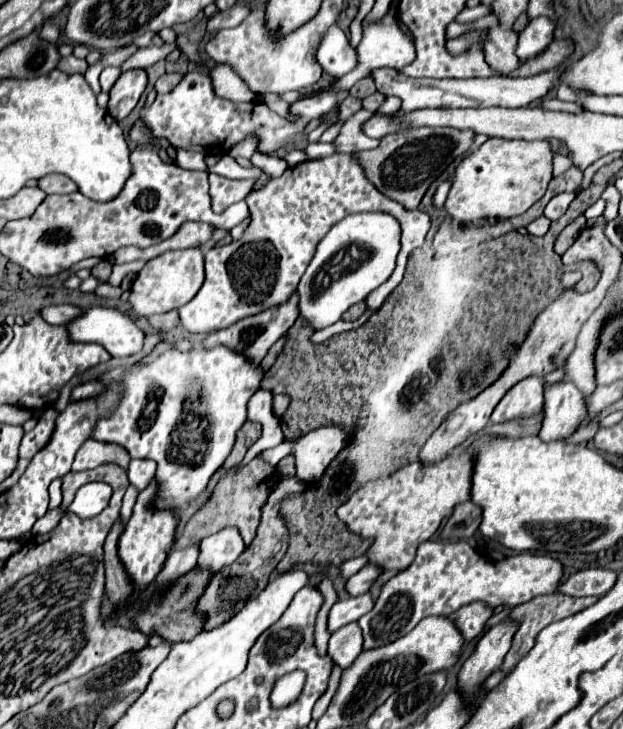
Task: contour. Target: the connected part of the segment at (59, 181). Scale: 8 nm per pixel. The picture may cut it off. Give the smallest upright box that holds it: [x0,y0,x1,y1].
[37,175,75,195]

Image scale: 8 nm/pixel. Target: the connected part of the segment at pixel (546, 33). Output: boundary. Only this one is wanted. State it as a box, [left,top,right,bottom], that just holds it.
[515,15,555,61]

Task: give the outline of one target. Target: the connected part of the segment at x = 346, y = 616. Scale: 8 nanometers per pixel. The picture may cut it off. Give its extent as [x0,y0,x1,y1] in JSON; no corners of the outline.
[329,593,373,631]

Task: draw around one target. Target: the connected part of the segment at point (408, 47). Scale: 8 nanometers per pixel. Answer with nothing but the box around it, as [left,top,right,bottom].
[333,13,415,91]

